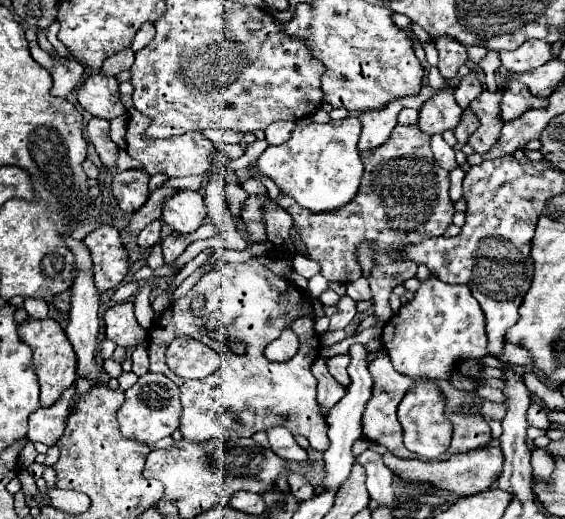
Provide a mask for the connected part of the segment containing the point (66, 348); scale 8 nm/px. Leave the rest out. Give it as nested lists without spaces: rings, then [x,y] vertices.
[[[27,318],[19,324],[19,338],[31,346],[33,368],[41,386],[41,406],[55,404],[61,394],[75,382],[77,376],[77,354],[73,352],[71,342],[67,340],[63,328],[53,318]]]

